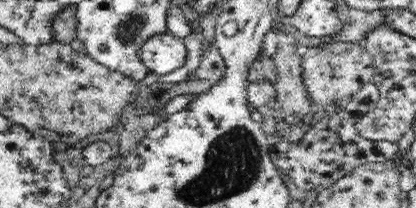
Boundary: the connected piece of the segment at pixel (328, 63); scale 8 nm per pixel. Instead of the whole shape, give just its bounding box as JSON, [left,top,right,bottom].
[302,43,375,109]

